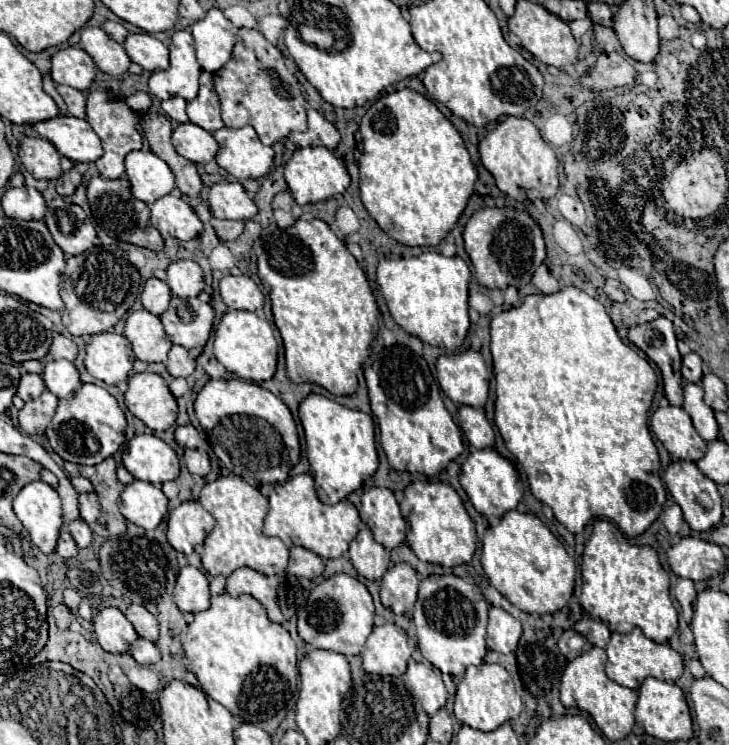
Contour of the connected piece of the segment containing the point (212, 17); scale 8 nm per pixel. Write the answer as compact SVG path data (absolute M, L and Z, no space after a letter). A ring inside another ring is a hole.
M211 9L201 21L191 25L197 61L203 71L215 73L227 63L227 59L231 59L237 31L239 29L223 15L221 9Z

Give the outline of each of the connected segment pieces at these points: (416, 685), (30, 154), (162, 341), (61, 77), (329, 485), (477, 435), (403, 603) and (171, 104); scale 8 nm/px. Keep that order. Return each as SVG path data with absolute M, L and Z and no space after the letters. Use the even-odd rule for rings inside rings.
M411 659L405 675L403 675L403 683L407 687L407 691L423 705L423 709L427 711L429 717L433 717L441 707L445 707L447 703L447 689L441 681L439 675L435 675L433 667L427 663L417 663Z
M23 137L19 145L19 159L35 179L57 179L61 175L61 155L47 139Z
M147 309L133 311L125 325L125 337L131 341L133 353L139 361L165 361L171 341L165 335L163 323Z
M59 49L51 57L51 63L51 77L55 85L69 85L79 91L87 91L95 79L95 63L83 49Z
M309 395L299 407L299 419L305 429L307 459L311 463L315 491L321 503L335 505L369 481L379 465L375 449L375 423L371 415L347 409L323 395Z
M461 405L459 407L459 425L461 425L467 441L475 449L491 449L493 447L495 433L493 433L491 425L487 423L483 411Z
M399 563L389 567L381 583L381 603L395 615L411 615L417 601L417 573L407 565Z
M171 97L171 99L167 99L167 101L161 101L163 113L165 113L171 121L175 121L175 123L189 123L189 117L187 117L185 107L187 107L187 101L181 99L181 97Z

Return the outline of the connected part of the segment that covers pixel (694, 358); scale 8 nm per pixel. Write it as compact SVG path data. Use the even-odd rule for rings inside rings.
M687 353L683 355L683 365L681 365L681 373L685 377L685 381L691 383L699 383L703 377L703 361L697 353Z

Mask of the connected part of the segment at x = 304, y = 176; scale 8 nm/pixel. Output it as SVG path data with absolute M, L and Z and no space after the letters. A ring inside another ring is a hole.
M325 147L297 149L293 153L293 157L289 159L289 163L285 165L285 179L287 179L293 199L299 205L327 201L335 195L345 193L345 189L349 187L349 173L345 169L345 163L341 159L337 159L331 149L325 149Z

